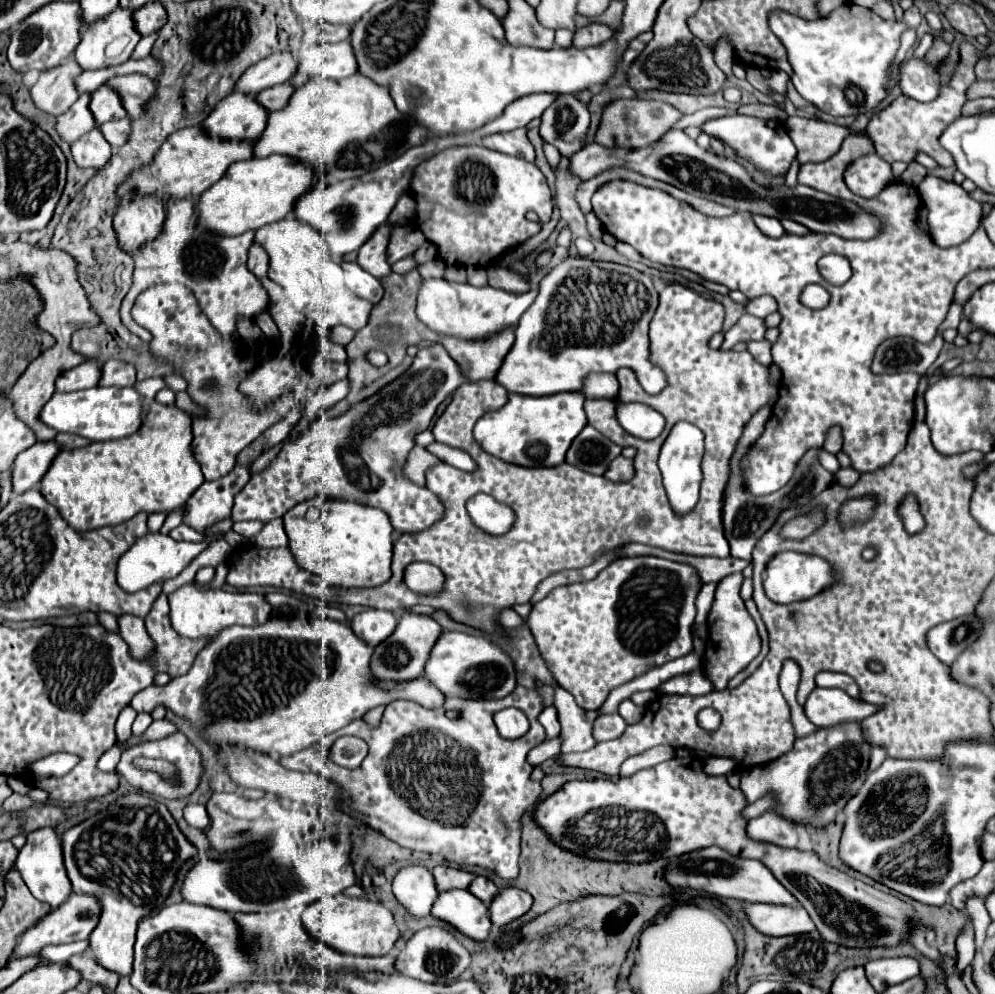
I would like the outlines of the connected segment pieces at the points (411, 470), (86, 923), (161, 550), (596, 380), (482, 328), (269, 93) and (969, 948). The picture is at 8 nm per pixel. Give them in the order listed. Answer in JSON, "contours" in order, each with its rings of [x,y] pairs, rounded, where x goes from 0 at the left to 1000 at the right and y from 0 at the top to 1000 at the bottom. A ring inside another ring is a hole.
{"contours":[[[[417,449],[409,461],[409,469],[407,469],[407,479],[421,487],[421,489],[427,489],[427,473],[431,473],[431,469],[437,469],[441,467],[443,463],[433,457],[429,451],[425,449]]],[[[71,899],[69,905],[65,909],[61,909],[61,913],[47,920],[37,932],[33,932],[31,936],[27,936],[23,940],[21,948],[11,958],[11,966],[13,964],[25,964],[29,960],[37,960],[47,950],[67,950],[67,948],[75,948],[75,946],[87,946],[89,940],[93,938],[93,934],[97,932],[99,922],[102,922],[102,907],[97,905],[97,901]]],[[[150,535],[148,539],[144,539],[142,543],[138,543],[120,561],[120,565],[118,565],[118,588],[126,596],[140,596],[140,594],[150,592],[156,586],[172,584],[172,581],[176,581],[206,551],[206,547],[211,547],[214,543],[219,543],[220,541],[223,541],[222,537],[206,539],[206,543],[202,547],[196,547],[196,545],[178,545],[172,539]]],[[[594,376],[588,380],[588,400],[616,400],[620,392],[622,386],[616,376]]],[[[431,280],[423,284],[419,298],[419,318],[421,322],[435,334],[443,338],[457,338],[463,342],[489,342],[510,330],[516,330],[524,316],[536,306],[540,298],[540,290],[536,288],[532,294],[516,296],[512,302],[506,302],[506,292],[497,292],[493,288],[477,290],[471,286],[449,284],[445,280]]],[[[290,82],[278,85],[278,87],[274,87],[274,89],[262,91],[262,93],[258,95],[258,103],[260,103],[262,107],[270,109],[270,113],[282,111],[282,109],[288,107],[288,103],[290,103],[290,99],[292,99],[294,93],[296,93],[294,85],[290,85]]],[[[976,926],[972,928],[970,936],[962,944],[962,960],[964,960],[962,974],[970,976],[976,970],[978,962],[980,962],[980,948],[978,948],[978,930],[976,930]]]]}

